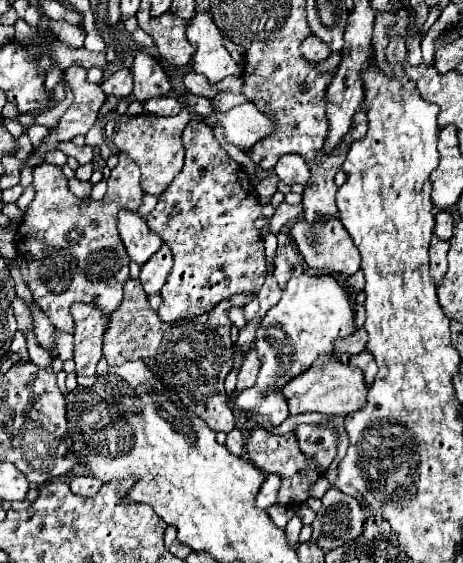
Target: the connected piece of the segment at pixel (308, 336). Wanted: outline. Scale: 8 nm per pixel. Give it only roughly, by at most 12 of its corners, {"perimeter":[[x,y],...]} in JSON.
{"perimeter":[[334,276],[290,278],[256,328],[238,414],[288,418],[278,388],[354,330]]}

